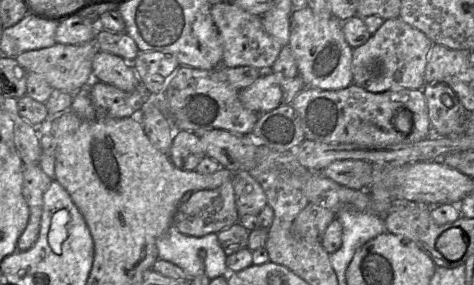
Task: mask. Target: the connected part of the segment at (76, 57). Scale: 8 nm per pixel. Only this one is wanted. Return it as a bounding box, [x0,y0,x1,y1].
[16,36,99,94]

